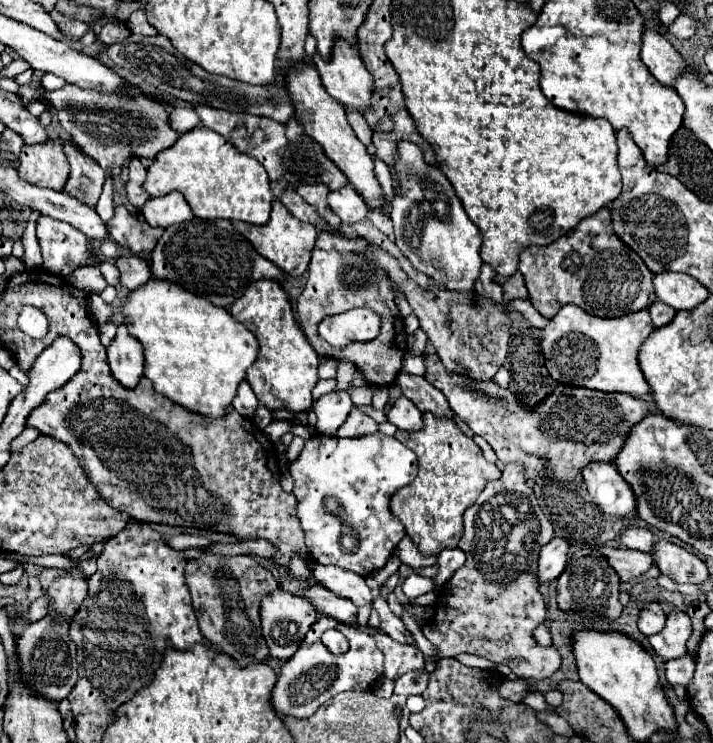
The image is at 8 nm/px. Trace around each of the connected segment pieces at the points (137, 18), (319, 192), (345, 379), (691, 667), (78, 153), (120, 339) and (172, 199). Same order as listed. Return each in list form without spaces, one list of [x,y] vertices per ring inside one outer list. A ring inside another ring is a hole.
[[[139,8],[137,12],[133,12],[133,14],[129,16],[127,26],[129,26],[129,30],[131,30],[133,34],[145,34],[145,36],[155,36],[155,34],[157,34],[157,30],[147,22],[143,8]]]
[[[301,184],[299,188],[297,188],[297,192],[311,204],[311,206],[315,206],[317,210],[319,210],[319,214],[331,224],[331,228],[333,230],[337,230],[339,228],[339,216],[329,208],[329,204],[327,204],[327,194],[331,192],[325,184]]]
[[[335,358],[335,360],[337,360],[337,366],[339,366],[339,374],[337,374],[337,382],[339,384],[337,384],[337,390],[341,390],[341,388],[347,388],[349,386],[355,368],[351,368],[353,364],[347,362],[347,360],[343,360],[343,358]]]
[[[685,654],[683,658],[669,660],[665,666],[665,676],[671,686],[689,686],[695,674],[695,656]]]
[[[73,140],[63,142],[63,152],[71,164],[71,174],[67,180],[67,192],[79,200],[83,200],[87,206],[95,208],[103,180],[105,180],[105,170],[97,166],[97,162],[87,156]]]
[[[125,324],[117,326],[117,336],[107,346],[107,356],[115,380],[133,388],[143,376],[143,348],[141,342],[127,332]]]
[[[169,192],[159,198],[149,198],[143,204],[141,214],[151,226],[161,226],[161,228],[187,222],[193,216],[191,206],[187,204],[181,192]]]

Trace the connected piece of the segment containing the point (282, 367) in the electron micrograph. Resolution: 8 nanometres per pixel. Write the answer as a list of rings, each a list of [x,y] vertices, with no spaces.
[[[275,280],[253,282],[247,292],[233,302],[229,312],[259,340],[259,356],[247,370],[247,382],[251,384],[259,402],[271,412],[287,410],[293,414],[303,414],[311,410],[311,390],[319,382],[319,354],[313,350],[299,324],[295,322],[293,308],[281,284]]]

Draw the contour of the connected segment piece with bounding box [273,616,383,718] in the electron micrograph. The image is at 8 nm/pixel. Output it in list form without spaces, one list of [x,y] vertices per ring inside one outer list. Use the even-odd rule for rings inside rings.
[[[321,616],[307,632],[299,650],[291,656],[291,660],[287,660],[283,664],[275,690],[273,690],[273,708],[277,710],[279,716],[291,714],[295,718],[309,718],[321,704],[325,704],[331,696],[335,696],[339,692],[369,690],[375,684],[375,680],[381,678],[381,674],[383,674],[383,654],[367,632],[363,632],[355,626],[343,624],[339,620]],[[327,628],[335,628],[345,634],[345,638],[349,640],[349,650],[345,654],[333,654],[323,646],[321,634]]]

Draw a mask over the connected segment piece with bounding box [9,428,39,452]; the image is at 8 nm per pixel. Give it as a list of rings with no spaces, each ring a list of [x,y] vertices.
[[[25,428],[25,430],[23,430],[23,432],[21,432],[21,434],[19,434],[11,444],[9,444],[9,450],[11,450],[11,452],[21,450],[21,448],[27,446],[29,442],[33,442],[37,436],[39,436],[39,432],[37,432],[35,428]]]

